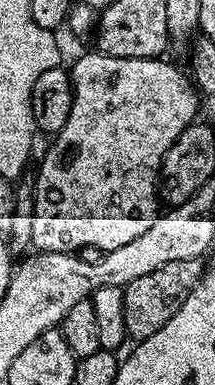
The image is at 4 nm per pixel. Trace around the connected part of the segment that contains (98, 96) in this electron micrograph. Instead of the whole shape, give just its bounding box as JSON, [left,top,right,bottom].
[32,49,197,252]

